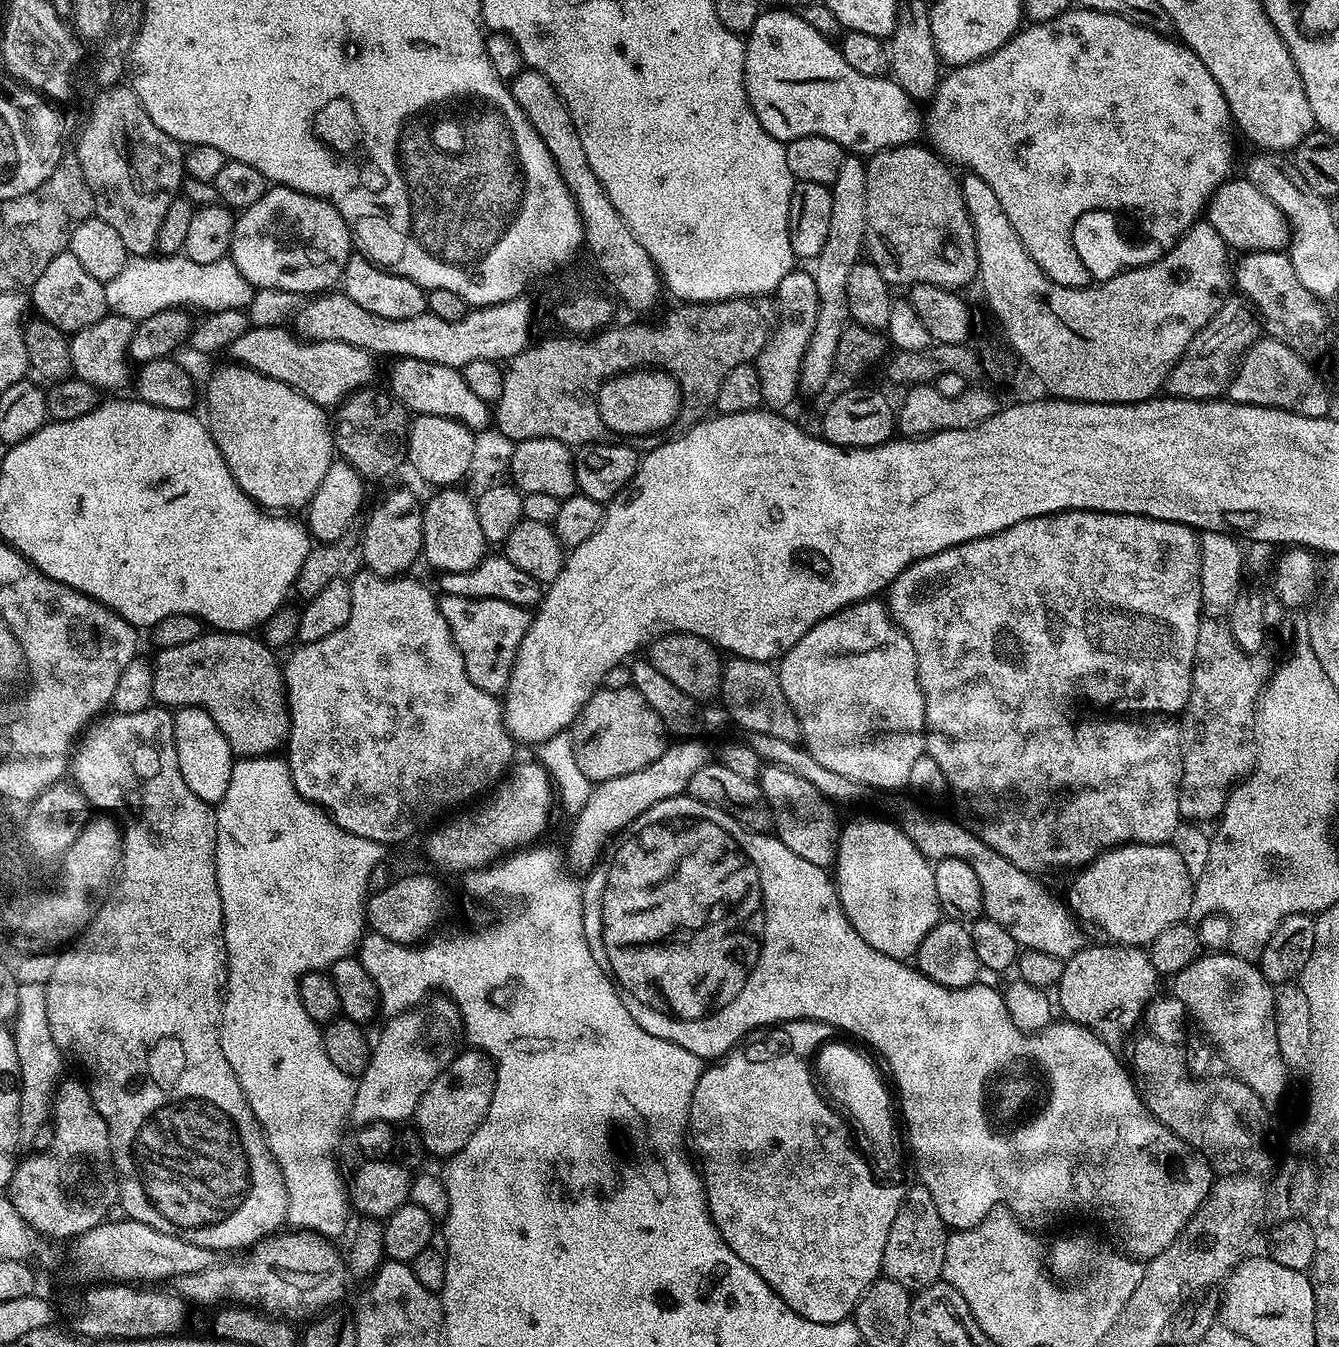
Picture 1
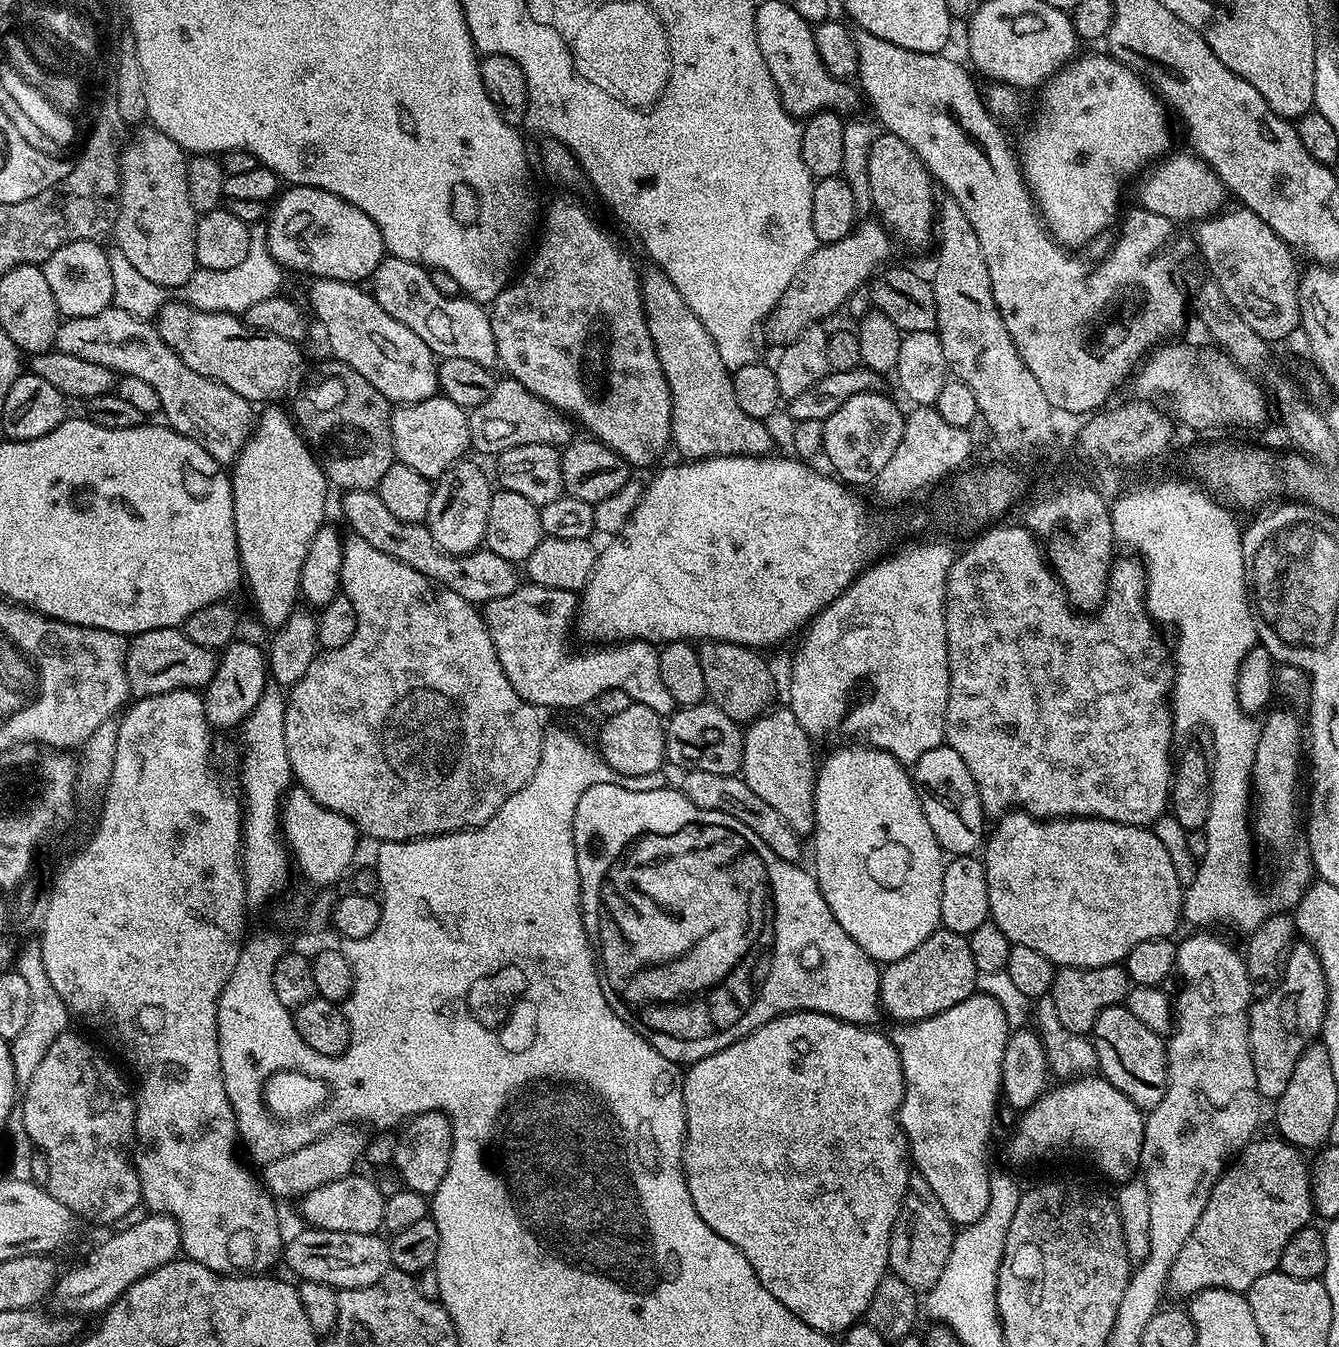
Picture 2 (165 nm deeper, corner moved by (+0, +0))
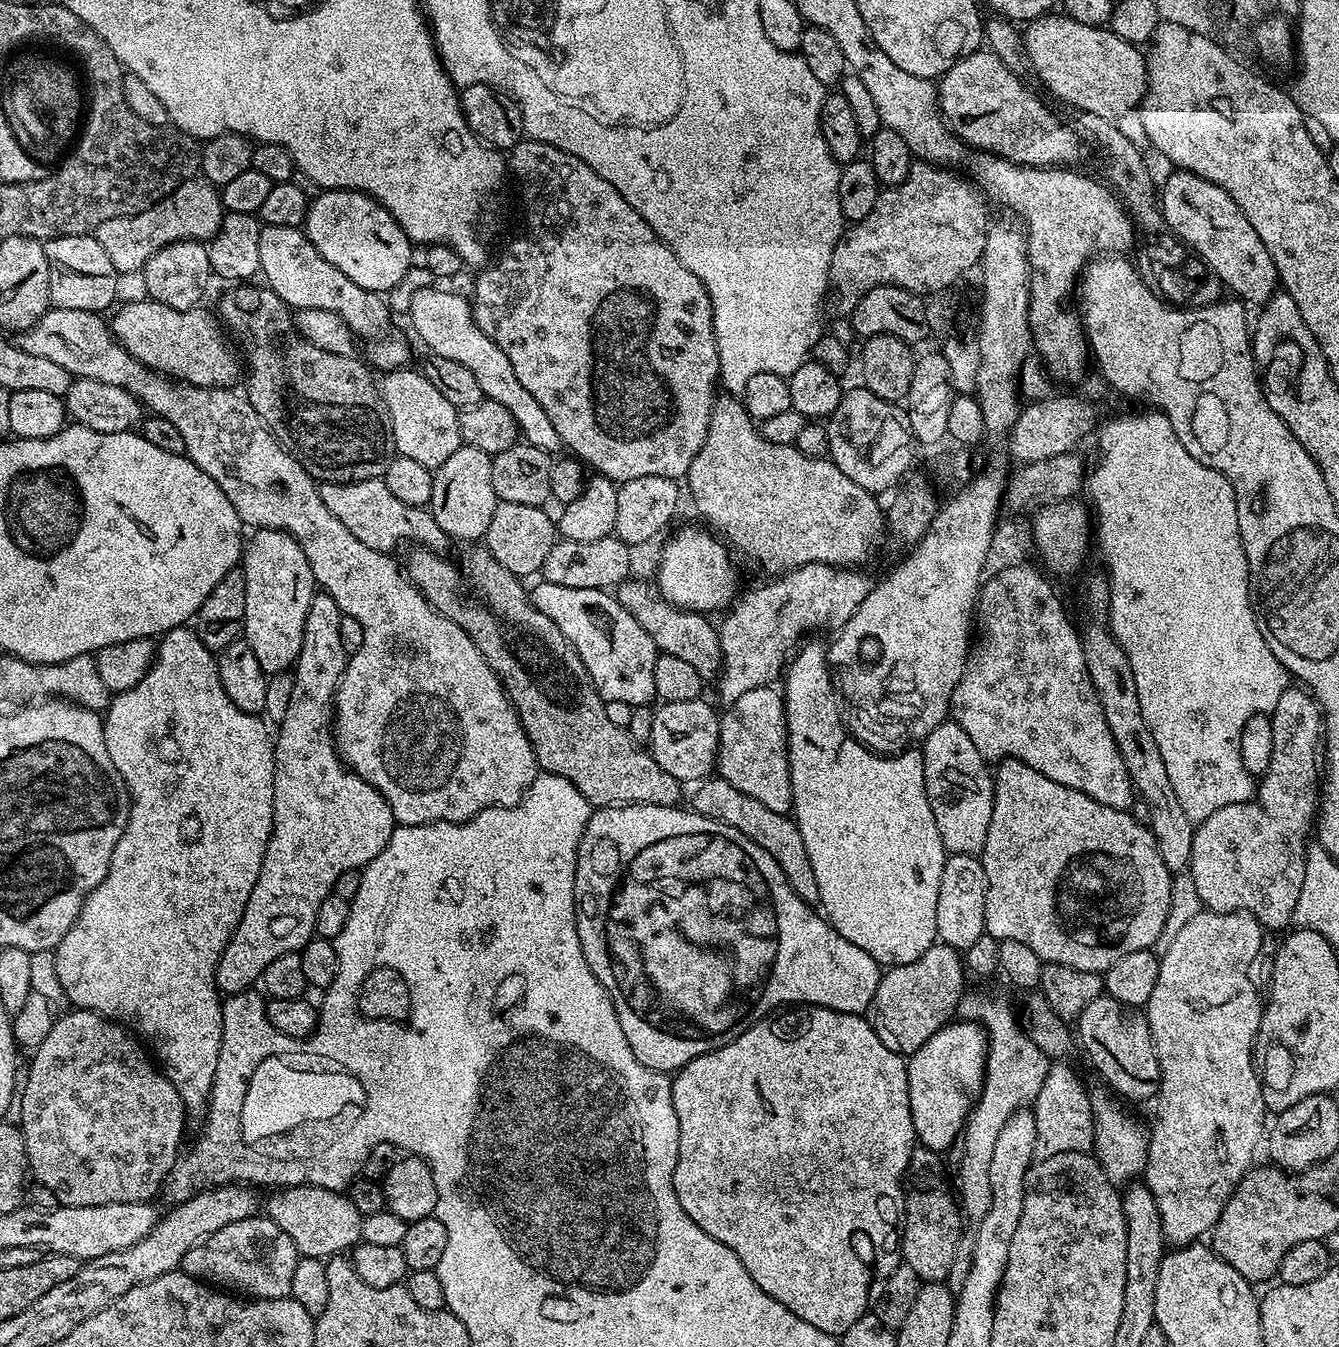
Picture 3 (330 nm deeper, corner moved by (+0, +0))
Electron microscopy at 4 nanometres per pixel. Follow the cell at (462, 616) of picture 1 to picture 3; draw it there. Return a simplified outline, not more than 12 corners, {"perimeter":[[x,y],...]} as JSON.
{"perimeter":[[541,579],[530,599],[602,699],[657,699],[654,640],[611,591]]}

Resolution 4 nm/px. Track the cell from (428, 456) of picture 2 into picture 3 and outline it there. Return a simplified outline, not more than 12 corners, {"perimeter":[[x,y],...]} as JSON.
{"perimeter":[[423,371],[378,384],[392,446],[435,470],[462,447],[458,409]]}

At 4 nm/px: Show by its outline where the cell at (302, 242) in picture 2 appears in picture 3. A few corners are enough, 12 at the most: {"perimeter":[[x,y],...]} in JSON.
{"perimeter":[[324,190],[303,231],[350,282],[388,294],[412,268],[402,226],[364,192]]}

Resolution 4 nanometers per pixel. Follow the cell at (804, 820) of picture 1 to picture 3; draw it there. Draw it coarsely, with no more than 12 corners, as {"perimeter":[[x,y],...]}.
{"perimeter":[[772,686],[723,711],[719,779],[791,813],[788,723]]}

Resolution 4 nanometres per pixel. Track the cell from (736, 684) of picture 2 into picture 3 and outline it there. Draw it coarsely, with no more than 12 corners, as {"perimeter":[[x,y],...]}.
{"perimeter":[[635,578],[614,595],[657,651],[706,682],[723,667],[707,615],[674,606]]}

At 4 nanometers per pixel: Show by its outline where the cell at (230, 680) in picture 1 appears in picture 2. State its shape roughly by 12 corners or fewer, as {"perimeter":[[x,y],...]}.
{"perimeter":[[180,628],[128,641],[133,697],[203,689],[218,656]]}

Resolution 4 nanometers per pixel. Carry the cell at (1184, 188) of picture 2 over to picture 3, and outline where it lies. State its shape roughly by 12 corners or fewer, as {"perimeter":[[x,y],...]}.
{"perimeter":[[991,50],[938,80],[969,149],[1072,166],[1082,139]]}

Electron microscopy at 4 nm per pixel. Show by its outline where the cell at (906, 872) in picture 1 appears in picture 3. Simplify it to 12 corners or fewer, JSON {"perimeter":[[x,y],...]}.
{"perimeter":[[828,649],[782,676],[819,907],[877,964],[938,940],[920,750],[848,731]]}

